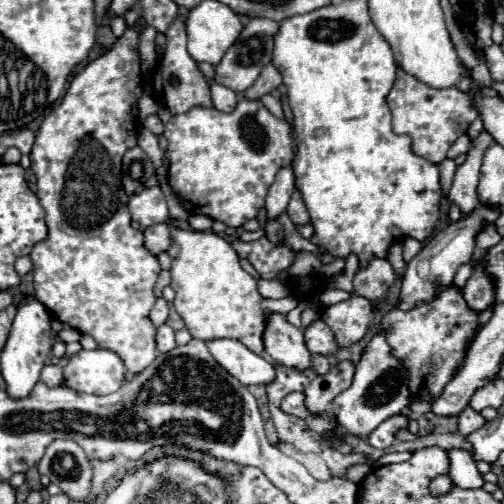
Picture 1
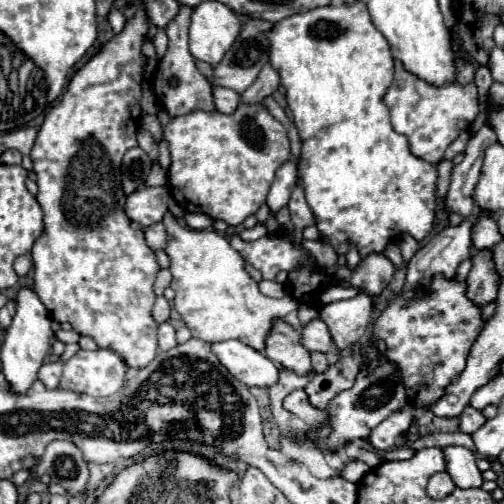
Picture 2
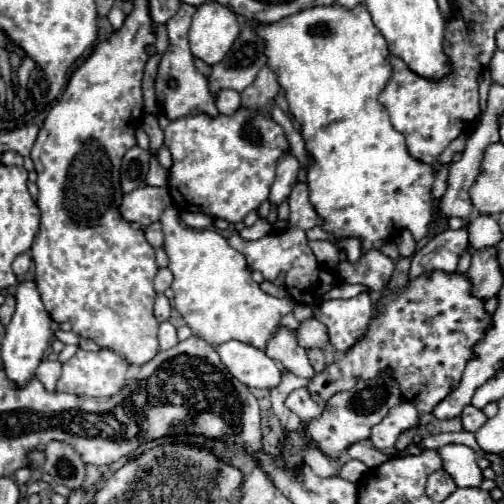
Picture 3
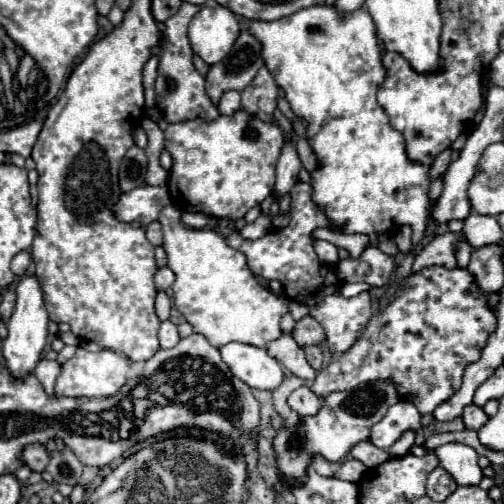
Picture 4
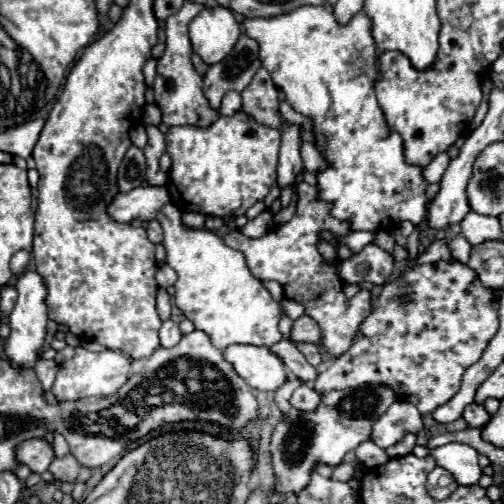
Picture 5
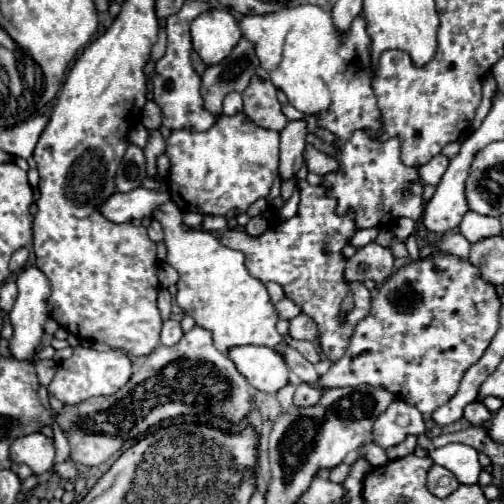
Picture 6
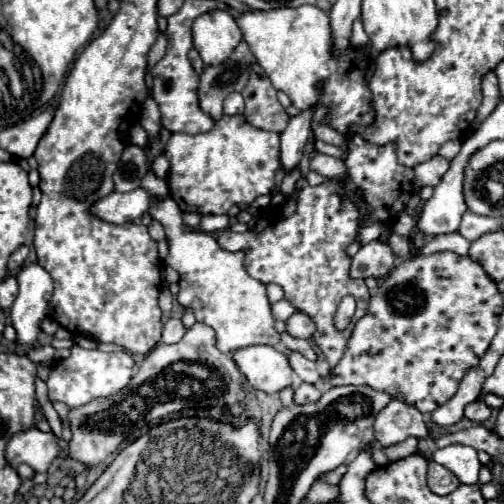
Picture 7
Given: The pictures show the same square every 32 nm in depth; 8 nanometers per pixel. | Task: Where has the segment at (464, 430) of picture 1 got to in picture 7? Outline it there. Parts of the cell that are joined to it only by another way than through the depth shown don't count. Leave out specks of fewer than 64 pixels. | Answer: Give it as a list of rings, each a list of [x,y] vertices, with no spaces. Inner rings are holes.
[[[476,400],[476,402],[472,402],[472,404],[468,404],[468,406],[466,406],[464,416],[466,416],[468,420],[476,422],[476,424],[482,424],[484,420],[488,420],[488,418],[490,418],[490,412],[492,412],[492,410],[490,410],[482,400]]]

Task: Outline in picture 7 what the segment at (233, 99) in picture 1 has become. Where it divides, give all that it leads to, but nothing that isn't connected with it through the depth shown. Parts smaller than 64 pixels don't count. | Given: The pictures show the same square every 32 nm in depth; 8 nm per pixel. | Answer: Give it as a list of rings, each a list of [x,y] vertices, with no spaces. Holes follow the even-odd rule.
[[[232,92],[232,96],[228,96],[228,100],[224,100],[224,114],[242,114],[244,112],[244,98],[238,92]]]

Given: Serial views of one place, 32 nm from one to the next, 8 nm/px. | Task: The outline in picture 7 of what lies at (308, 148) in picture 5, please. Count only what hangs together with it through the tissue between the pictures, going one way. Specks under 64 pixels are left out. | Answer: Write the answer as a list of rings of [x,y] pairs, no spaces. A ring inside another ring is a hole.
[[[314,154],[312,160],[310,160],[310,170],[322,174],[324,178],[344,178],[346,176],[346,168],[342,164],[342,160],[338,158],[332,158],[332,156],[326,156],[326,154]]]

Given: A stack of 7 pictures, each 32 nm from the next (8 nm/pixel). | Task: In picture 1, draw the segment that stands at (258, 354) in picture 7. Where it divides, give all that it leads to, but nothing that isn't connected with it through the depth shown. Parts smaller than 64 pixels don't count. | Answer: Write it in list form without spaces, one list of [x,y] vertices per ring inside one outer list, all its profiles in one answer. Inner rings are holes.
[[[216,338],[208,340],[208,350],[214,360],[242,384],[270,384],[276,378],[276,370],[272,362],[266,362],[258,354],[250,352],[244,344],[232,338]]]

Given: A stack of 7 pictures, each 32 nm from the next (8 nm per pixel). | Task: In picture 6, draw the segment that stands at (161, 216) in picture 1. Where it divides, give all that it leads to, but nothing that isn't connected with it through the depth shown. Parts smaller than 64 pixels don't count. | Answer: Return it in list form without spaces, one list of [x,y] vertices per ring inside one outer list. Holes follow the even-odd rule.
[[[140,186],[126,194],[116,192],[102,204],[100,210],[112,222],[130,222],[130,220],[152,218],[152,212],[168,200],[170,196],[166,190],[148,190]]]

